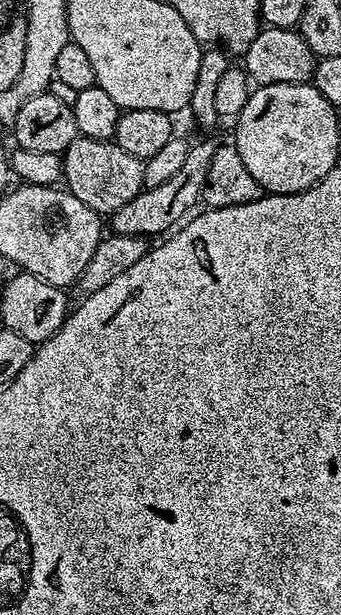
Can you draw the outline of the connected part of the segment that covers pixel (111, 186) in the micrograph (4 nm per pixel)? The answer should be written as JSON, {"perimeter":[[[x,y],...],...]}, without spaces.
{"perimeter":[[[77,135],[74,142],[62,153],[64,158],[64,179],[67,191],[78,198],[78,202],[86,202],[90,210],[101,214],[111,214],[122,210],[126,202],[130,202],[144,187],[144,161],[134,158],[134,154],[126,154],[122,146],[112,140],[95,140]]]}

